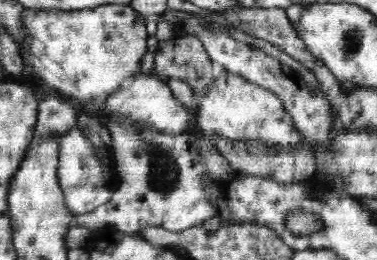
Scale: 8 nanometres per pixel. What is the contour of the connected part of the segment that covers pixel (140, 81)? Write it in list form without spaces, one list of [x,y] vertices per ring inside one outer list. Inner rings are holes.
[[[134,75],[130,87],[122,87],[109,95],[106,101],[105,116],[118,117],[130,122],[141,123],[145,127],[154,127],[162,134],[178,135],[185,133],[194,123],[192,118],[195,111],[191,111],[174,98],[174,94],[163,81],[156,75]]]

